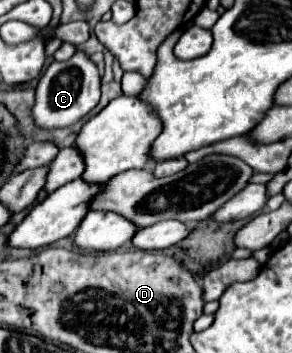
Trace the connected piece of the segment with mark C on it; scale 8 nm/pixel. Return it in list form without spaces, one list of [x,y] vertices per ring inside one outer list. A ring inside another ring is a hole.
[[[76,50],[76,54],[66,62],[52,62],[38,80],[36,104],[32,108],[34,120],[42,128],[62,128],[78,122],[86,116],[100,100],[100,74],[96,64],[88,54]]]

